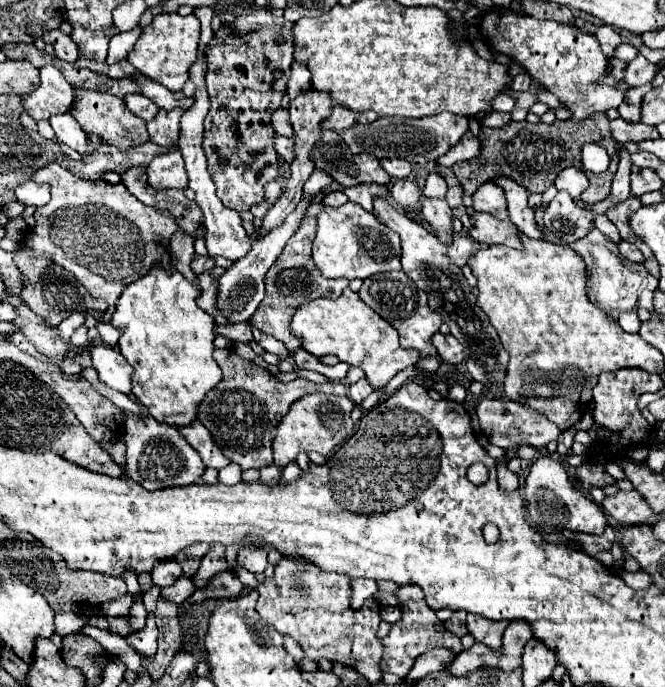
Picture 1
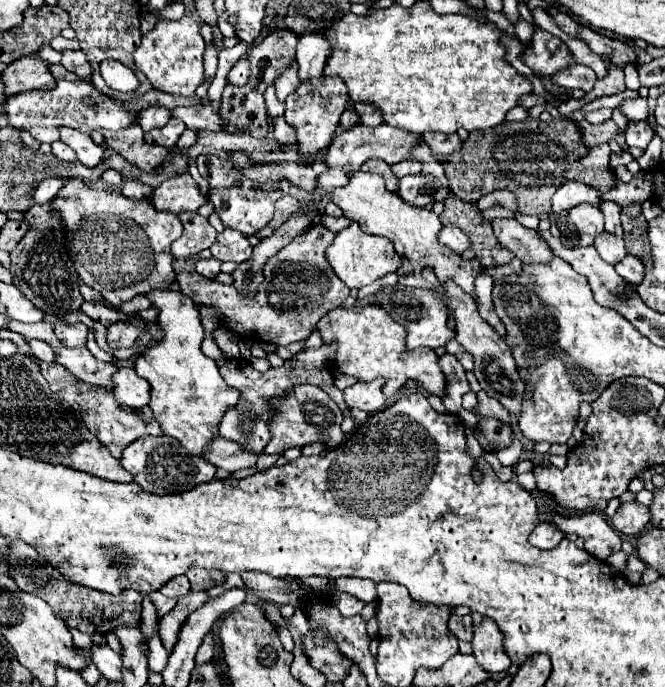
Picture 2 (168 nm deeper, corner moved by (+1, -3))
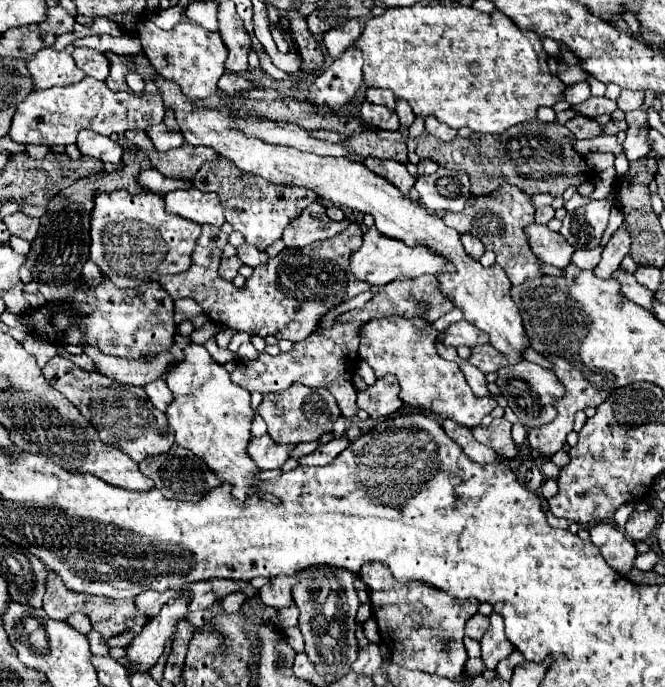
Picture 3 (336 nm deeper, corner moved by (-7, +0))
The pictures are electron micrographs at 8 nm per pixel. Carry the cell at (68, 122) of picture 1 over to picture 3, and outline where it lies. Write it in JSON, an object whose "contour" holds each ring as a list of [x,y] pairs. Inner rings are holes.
{"contour":[[[82,130],[76,138],[76,146],[84,156],[102,160],[102,162],[120,162],[122,156],[122,146],[112,142],[108,136],[100,136],[92,130]]]}

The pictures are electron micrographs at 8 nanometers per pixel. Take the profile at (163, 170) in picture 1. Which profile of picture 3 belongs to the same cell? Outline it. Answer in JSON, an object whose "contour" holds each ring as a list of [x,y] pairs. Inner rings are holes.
{"contour":[[[188,188],[188,190],[174,190],[164,196],[166,200],[166,212],[168,214],[178,214],[182,218],[188,218],[198,224],[214,224],[222,226],[224,224],[224,214],[222,214],[222,204],[216,194],[212,192],[200,192],[198,188]]]}

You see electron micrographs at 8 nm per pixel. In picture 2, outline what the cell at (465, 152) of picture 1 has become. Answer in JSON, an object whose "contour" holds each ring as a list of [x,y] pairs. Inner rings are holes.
{"contour":[[[424,133],[424,143],[432,149],[432,153],[438,157],[438,155],[452,155],[454,151],[460,151],[460,137],[456,133],[452,135],[446,135],[446,133]]]}

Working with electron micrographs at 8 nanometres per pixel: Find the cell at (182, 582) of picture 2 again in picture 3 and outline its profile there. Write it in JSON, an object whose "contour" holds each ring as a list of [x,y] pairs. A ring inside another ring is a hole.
{"contour":[[[196,582],[196,584],[184,584],[182,592],[192,592],[192,600],[188,600],[188,610],[196,612],[202,608],[208,608],[216,602],[216,596],[212,592],[210,582]]]}

